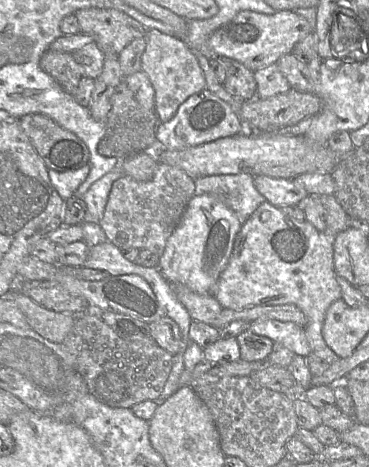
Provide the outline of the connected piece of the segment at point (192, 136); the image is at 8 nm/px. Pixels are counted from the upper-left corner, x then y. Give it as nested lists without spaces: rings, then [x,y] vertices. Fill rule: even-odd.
[[[204,89],[184,101],[170,121],[159,124],[156,138],[167,150],[180,150],[235,136],[244,131],[245,125],[237,111],[213,92]]]

